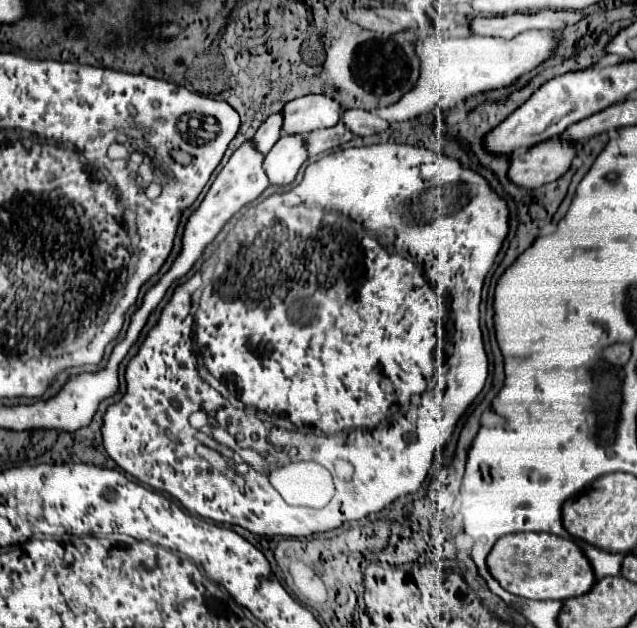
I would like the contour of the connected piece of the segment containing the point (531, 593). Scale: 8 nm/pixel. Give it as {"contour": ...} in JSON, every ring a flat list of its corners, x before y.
{"contour":[[515,533,501,537,501,541,497,541,491,555,487,557,487,567,505,591,537,601,565,601,579,597,591,591,597,583,595,571,591,569,591,563,583,551,571,539,563,539,551,533]]}

